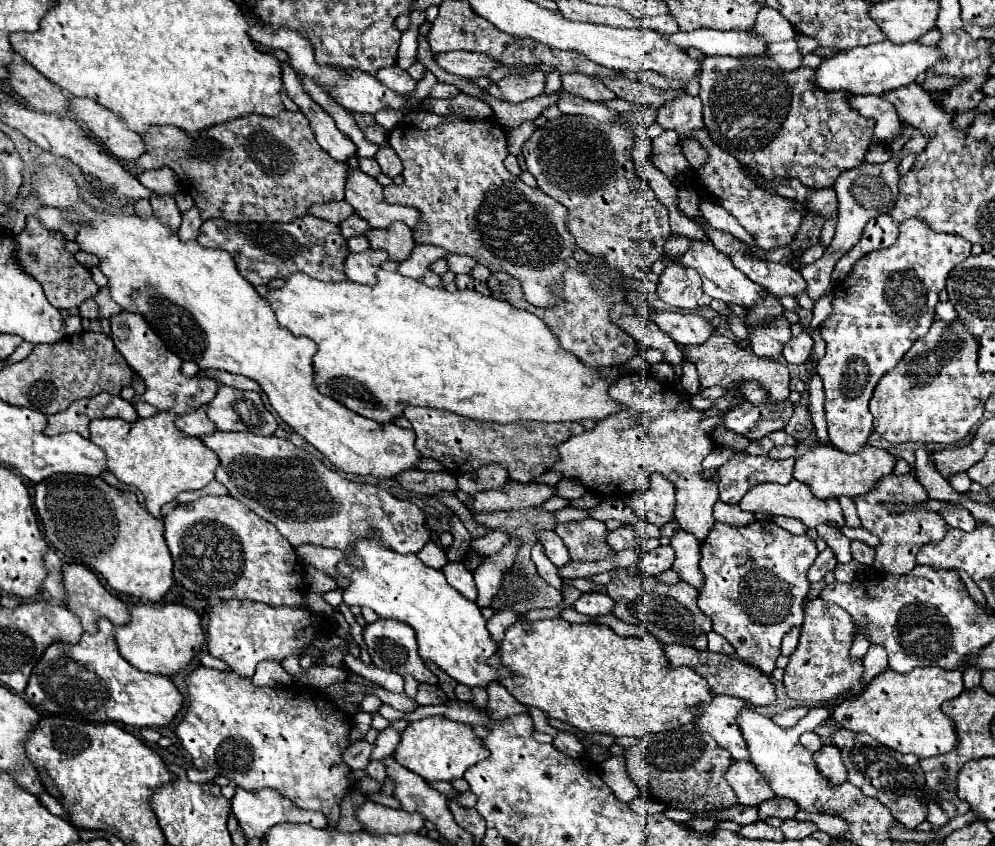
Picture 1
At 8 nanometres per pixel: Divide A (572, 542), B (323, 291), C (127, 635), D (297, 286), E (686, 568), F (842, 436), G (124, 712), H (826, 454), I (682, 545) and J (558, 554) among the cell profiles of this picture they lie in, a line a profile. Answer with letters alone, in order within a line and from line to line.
A
B D
C
E I
F
G
H
J

